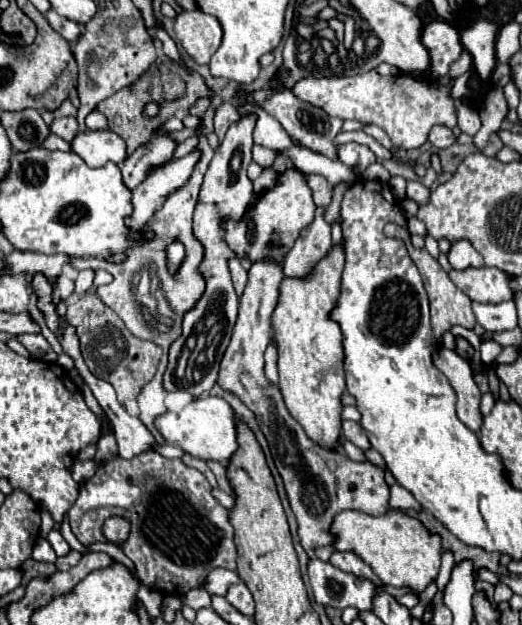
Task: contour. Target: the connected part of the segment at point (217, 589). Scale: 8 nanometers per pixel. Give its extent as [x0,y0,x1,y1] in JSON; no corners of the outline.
[205,568,241,596]

